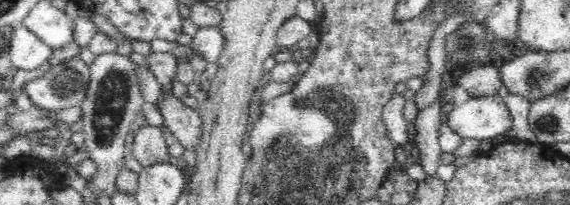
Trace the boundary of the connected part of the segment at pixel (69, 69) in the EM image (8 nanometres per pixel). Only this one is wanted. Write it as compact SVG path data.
M80 56L51 65L41 77L22 83L23 91L38 109L54 111L80 107L88 97L90 67Z

